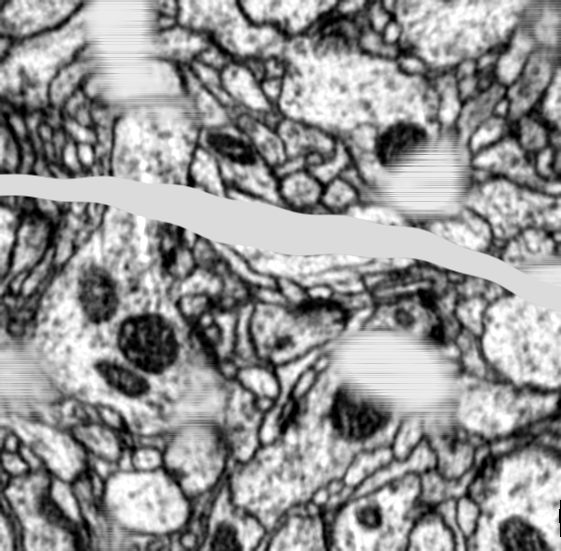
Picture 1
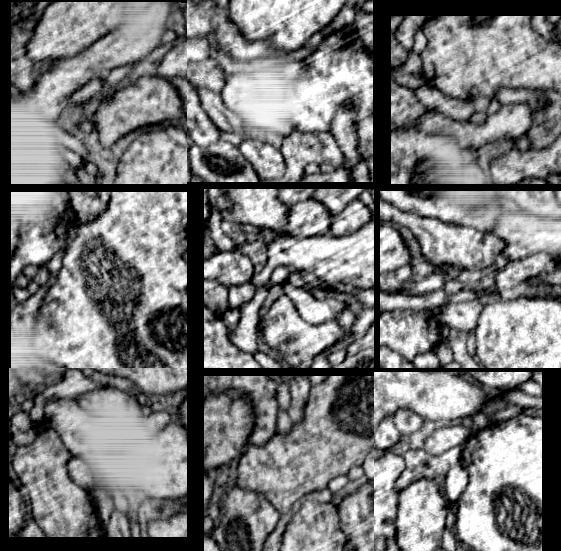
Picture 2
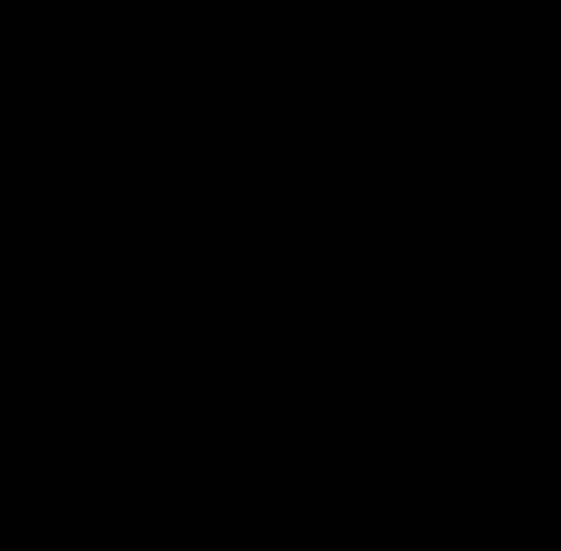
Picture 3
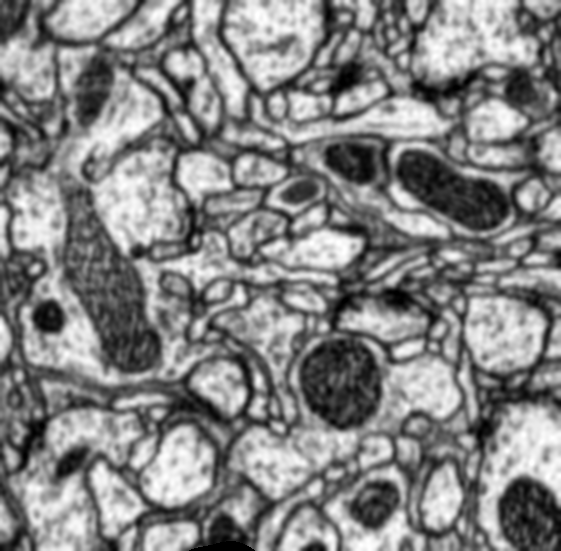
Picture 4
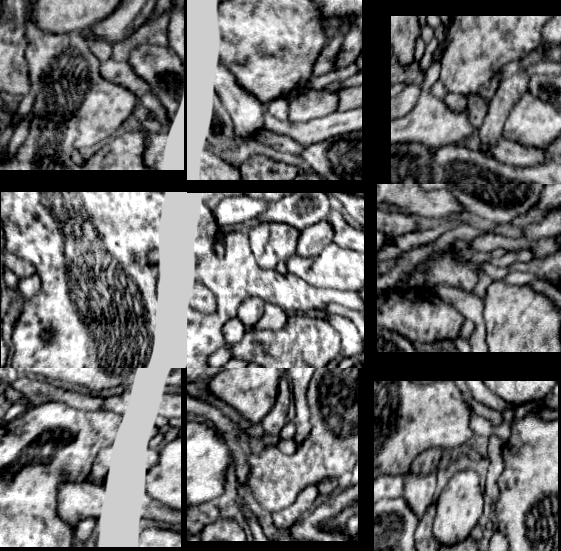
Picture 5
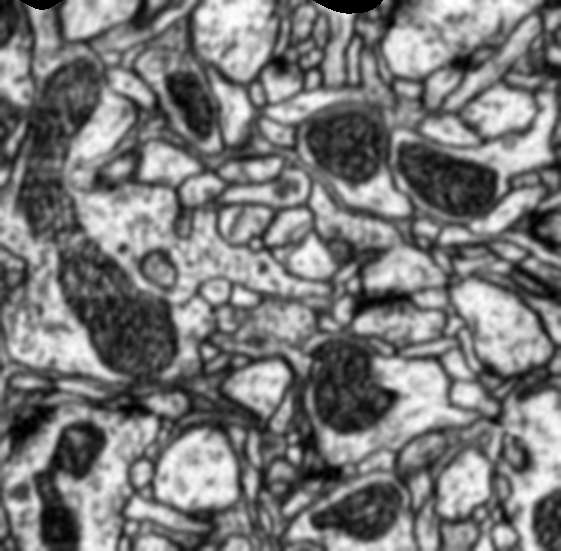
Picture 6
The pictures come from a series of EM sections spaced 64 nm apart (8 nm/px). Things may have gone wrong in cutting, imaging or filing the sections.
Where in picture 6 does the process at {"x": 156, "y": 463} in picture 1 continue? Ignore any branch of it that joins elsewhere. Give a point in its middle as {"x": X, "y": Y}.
{"x": 140, "y": 474}

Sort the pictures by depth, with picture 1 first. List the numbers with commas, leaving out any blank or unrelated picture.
1, 2, 4, 5, 6

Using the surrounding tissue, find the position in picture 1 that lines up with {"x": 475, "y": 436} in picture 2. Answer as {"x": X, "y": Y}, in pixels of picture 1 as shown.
{"x": 489, "y": 463}

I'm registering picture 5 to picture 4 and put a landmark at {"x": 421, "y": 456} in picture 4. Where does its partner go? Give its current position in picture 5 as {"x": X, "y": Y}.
{"x": 434, "y": 479}

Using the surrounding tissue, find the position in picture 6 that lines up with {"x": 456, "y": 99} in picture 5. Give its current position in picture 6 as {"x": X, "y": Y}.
{"x": 405, "y": 79}

